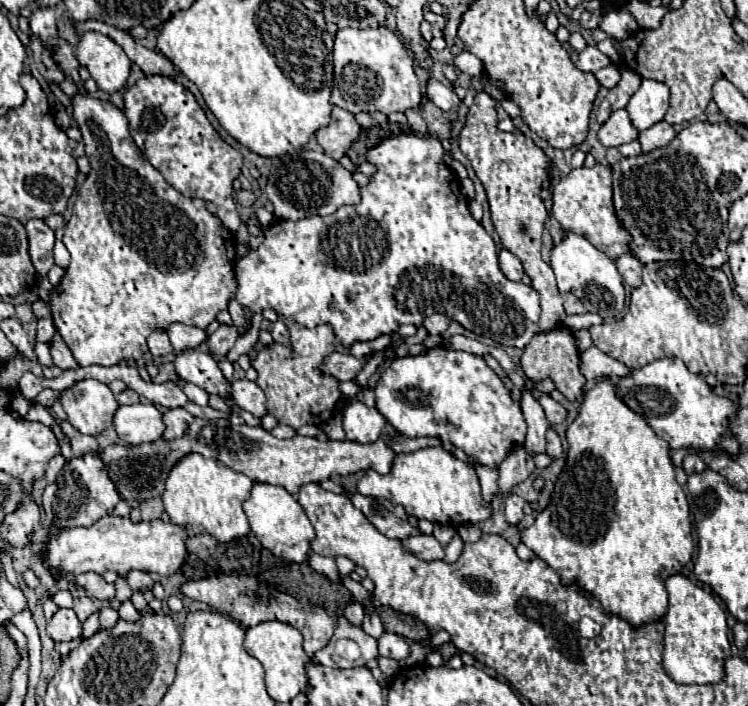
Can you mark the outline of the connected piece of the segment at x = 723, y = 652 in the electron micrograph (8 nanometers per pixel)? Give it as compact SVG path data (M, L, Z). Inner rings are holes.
M672 574L666 578L666 590L670 596L670 606L664 616L664 670L678 684L714 684L722 680L724 660L730 656L728 624L725 610L718 606L712 594L704 592L700 586L692 584L684 574Z

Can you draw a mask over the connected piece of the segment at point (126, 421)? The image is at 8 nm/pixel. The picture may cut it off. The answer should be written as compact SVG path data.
M132 404L120 406L114 414L114 430L118 438L128 446L140 446L154 442L164 432L162 414L154 404Z

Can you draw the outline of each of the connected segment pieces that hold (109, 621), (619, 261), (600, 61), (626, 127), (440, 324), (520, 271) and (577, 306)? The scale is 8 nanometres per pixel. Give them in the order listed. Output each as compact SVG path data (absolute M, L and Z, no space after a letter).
M110 606L100 610L100 626L102 626L102 628L112 628L112 626L118 622L118 618L120 618L118 612L116 612L114 608L110 608Z
M622 254L618 256L616 260L616 268L618 272L624 276L624 280L630 284L630 286L640 286L642 284L642 262L632 256L632 254Z
M586 46L586 50L580 54L580 58L576 62L576 68L582 72L596 74L600 68L604 68L608 64L610 64L610 58L604 56L596 46Z
M626 110L612 112L612 116L598 130L598 140L604 146L618 148L620 144L626 144L626 142L630 142L634 138L638 138L638 132L634 130L634 126L632 126Z
M432 314L430 318L426 318L426 322L422 326L428 330L428 334L436 336L436 334L444 334L448 324L450 324L450 320L444 314Z
M500 250L500 270L504 272L504 276L508 280L522 280L524 276L524 268L522 268L522 262L508 250Z
M566 294L564 296L564 310L566 310L566 314L586 314L588 312L582 306L582 302L578 298L574 298L574 294Z

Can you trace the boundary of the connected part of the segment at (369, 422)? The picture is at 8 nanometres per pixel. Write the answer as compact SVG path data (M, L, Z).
M348 402L344 408L346 440L360 444L376 442L384 430L386 418L376 408L368 408L364 402Z

